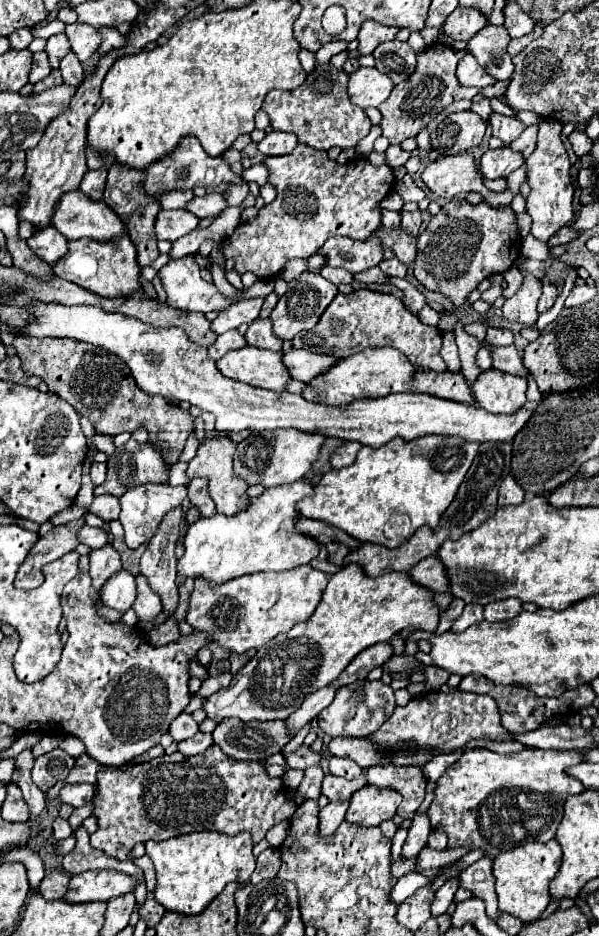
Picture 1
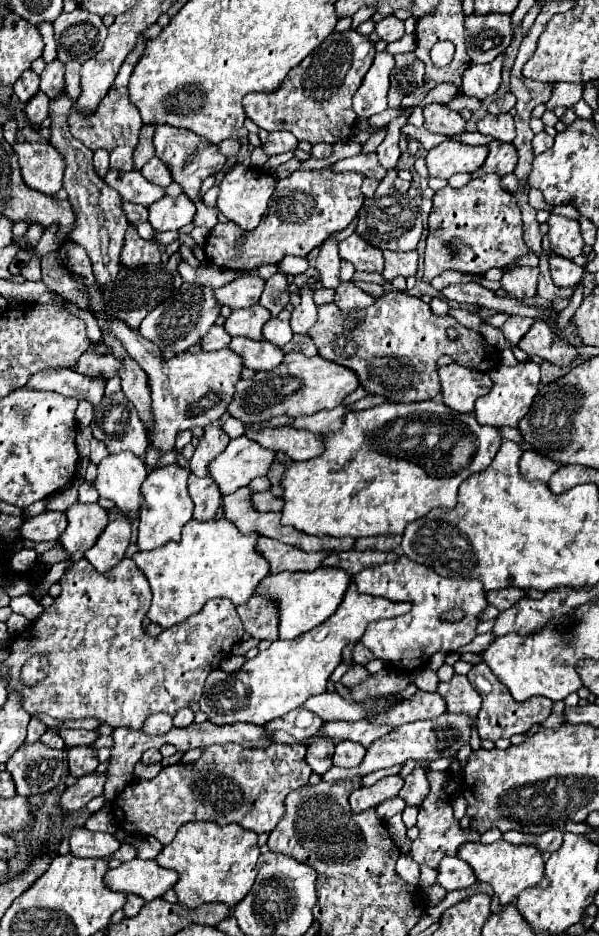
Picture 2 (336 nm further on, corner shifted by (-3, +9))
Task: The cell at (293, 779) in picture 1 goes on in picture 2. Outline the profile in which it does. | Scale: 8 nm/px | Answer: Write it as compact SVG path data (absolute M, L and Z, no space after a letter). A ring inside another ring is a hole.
M444 712L442 716L438 716L434 720L418 720L418 722L402 724L402 726L394 728L390 734L386 734L384 738L380 738L378 742L374 742L368 748L368 752L364 756L364 762L360 766L356 766L356 768L332 766L330 770L326 770L322 774L322 780L338 782L338 780L344 780L344 778L366 776L374 770L390 768L390 766L402 764L406 760L418 760L418 762L424 764L424 762L438 760L442 756L454 756L462 746L466 746L470 742L474 726L476 726L476 718L472 718L470 714L464 714L464 712Z

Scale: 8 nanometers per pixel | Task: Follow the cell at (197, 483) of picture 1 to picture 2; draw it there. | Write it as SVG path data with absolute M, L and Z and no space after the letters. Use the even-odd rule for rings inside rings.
M222 418L218 422L212 422L210 426L204 426L202 440L196 446L194 456L190 458L190 472L196 476L208 476L208 464L228 446L228 442L230 438L222 430Z

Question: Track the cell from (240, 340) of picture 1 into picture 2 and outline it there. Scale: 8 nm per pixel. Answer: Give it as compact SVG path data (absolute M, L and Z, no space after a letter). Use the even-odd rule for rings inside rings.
M212 326L202 338L200 338L200 348L204 352L216 352L216 350L222 350L230 344L230 336L226 334L224 326Z

